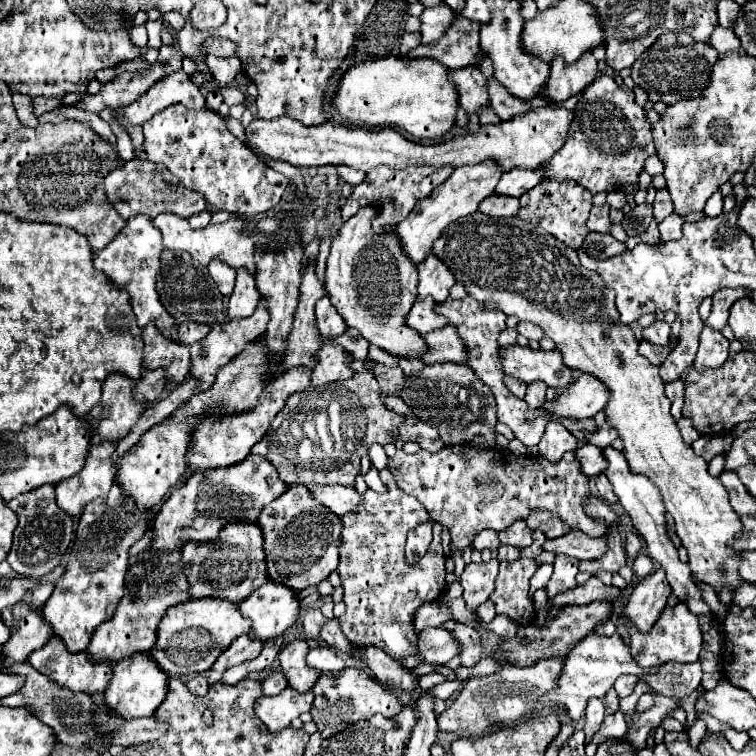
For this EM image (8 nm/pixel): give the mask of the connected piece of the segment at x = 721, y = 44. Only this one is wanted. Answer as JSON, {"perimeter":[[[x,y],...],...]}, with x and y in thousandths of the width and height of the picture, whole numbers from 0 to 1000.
{"perimeter":[[[947,36],[939,49],[939,60],[947,62],[950,70],[966,70],[966,67],[979,65],[979,52],[974,49],[974,44],[968,38]]]}

